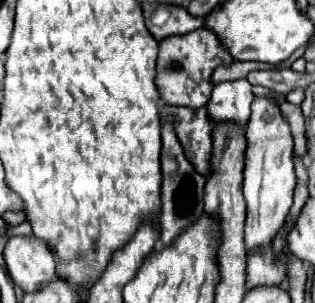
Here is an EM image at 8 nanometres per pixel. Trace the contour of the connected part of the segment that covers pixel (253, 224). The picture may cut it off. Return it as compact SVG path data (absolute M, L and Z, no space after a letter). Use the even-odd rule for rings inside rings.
M253 97L251 117L247 123L247 163L243 173L243 197L247 201L245 247L253 251L273 241L285 223L293 203L293 189L297 185L293 167L293 137L279 103L273 97Z

